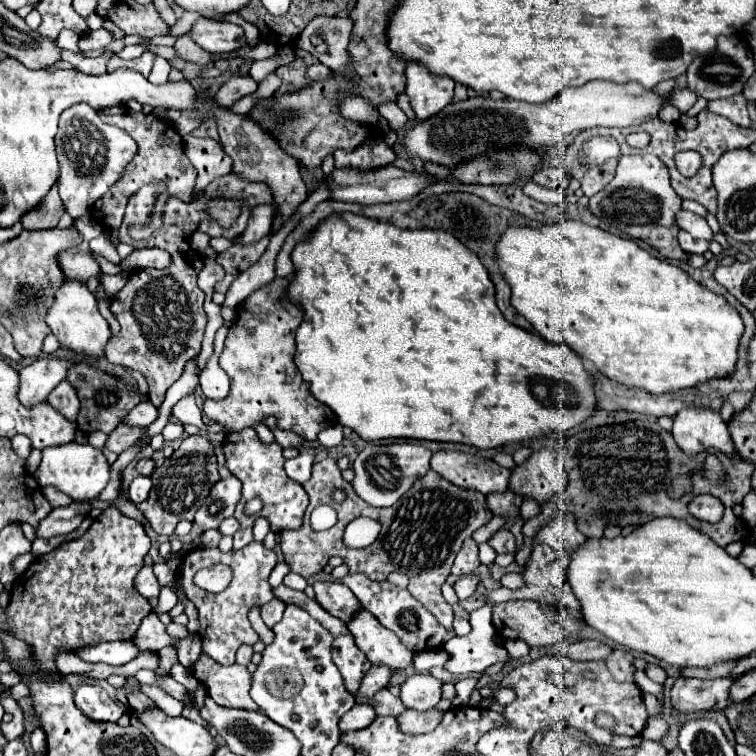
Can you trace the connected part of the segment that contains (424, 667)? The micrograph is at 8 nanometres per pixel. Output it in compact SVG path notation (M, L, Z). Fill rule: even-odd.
M442 648L436 650L426 650L414 656L414 670L416 672L428 672L434 666L440 666L446 662L446 652Z

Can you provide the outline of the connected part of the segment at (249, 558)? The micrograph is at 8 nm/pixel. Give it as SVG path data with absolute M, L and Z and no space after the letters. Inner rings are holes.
M250 542L248 546L244 546L242 550L236 550L236 552L234 550L220 552L218 548L210 548L210 550L208 548L194 548L182 556L182 564L178 568L178 580L180 580L184 594L188 596L188 600L194 602L194 606L198 610L198 620L200 620L198 634L202 638L202 652L208 658L216 660L218 664L234 664L236 650L242 644L252 646L260 640L260 636L250 626L248 612L250 612L250 608L262 606L274 598L272 588L268 586L268 576L270 576L272 568L276 566L276 562L278 562L278 556L272 550L264 548L262 542ZM216 562L228 564L232 568L234 580L230 582L230 586L220 594L210 594L202 588L196 588L192 584L192 576L196 574L196 570L206 568L208 564L216 564Z

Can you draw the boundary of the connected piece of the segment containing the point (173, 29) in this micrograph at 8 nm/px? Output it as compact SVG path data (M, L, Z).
M182 12L180 16L184 16L184 18L180 18L174 26L170 26L170 30L168 30L168 34L170 36L182 36L182 34L186 34L188 32L188 28L190 28L190 24L198 18L198 14L192 14L192 12Z

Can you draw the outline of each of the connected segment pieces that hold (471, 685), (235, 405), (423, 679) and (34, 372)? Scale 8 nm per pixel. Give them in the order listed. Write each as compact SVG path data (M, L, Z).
M466 678L455 684L456 696L452 700L454 708L466 707L472 691L476 688L478 679Z
M274 278L238 304L236 324L228 330L224 352L220 354L220 368L224 368L232 380L230 396L220 402L206 400L204 412L232 432L254 426L266 416L274 416L278 428L296 432L304 440L316 440L324 428L336 424L336 414L312 396L294 364L294 332L300 326L302 308L286 298L288 284L290 278Z
M414 674L402 684L400 700L406 708L428 710L442 700L442 682L430 674Z
M40 356L32 364L24 366L20 370L20 402L26 406L44 402L48 392L66 378L70 366L70 360L62 360L56 356Z

